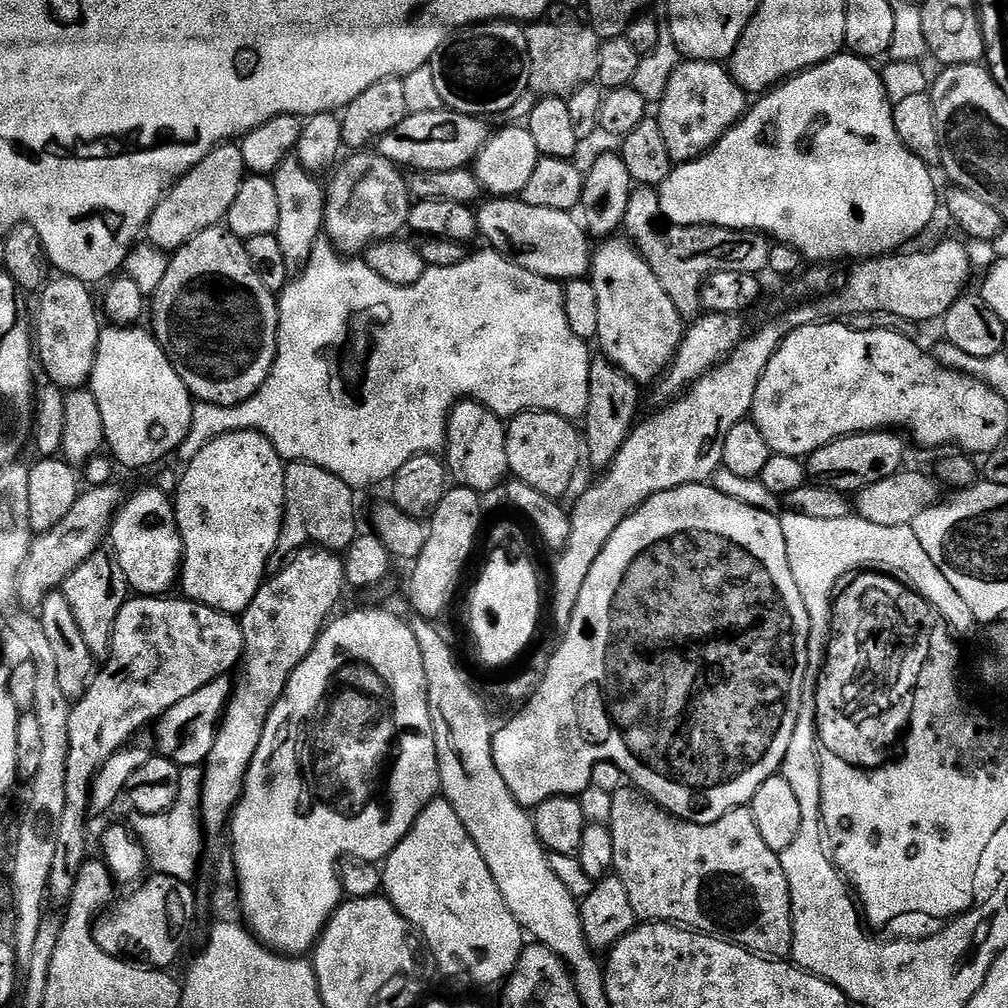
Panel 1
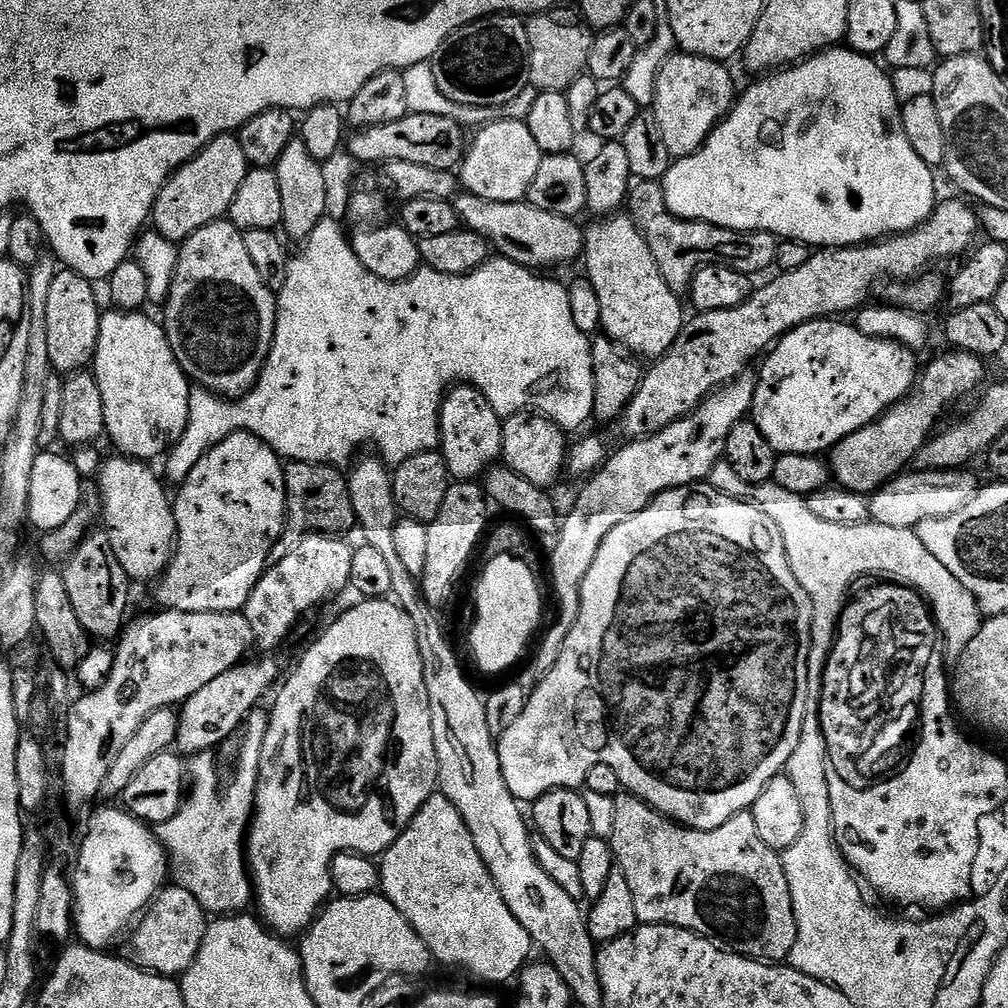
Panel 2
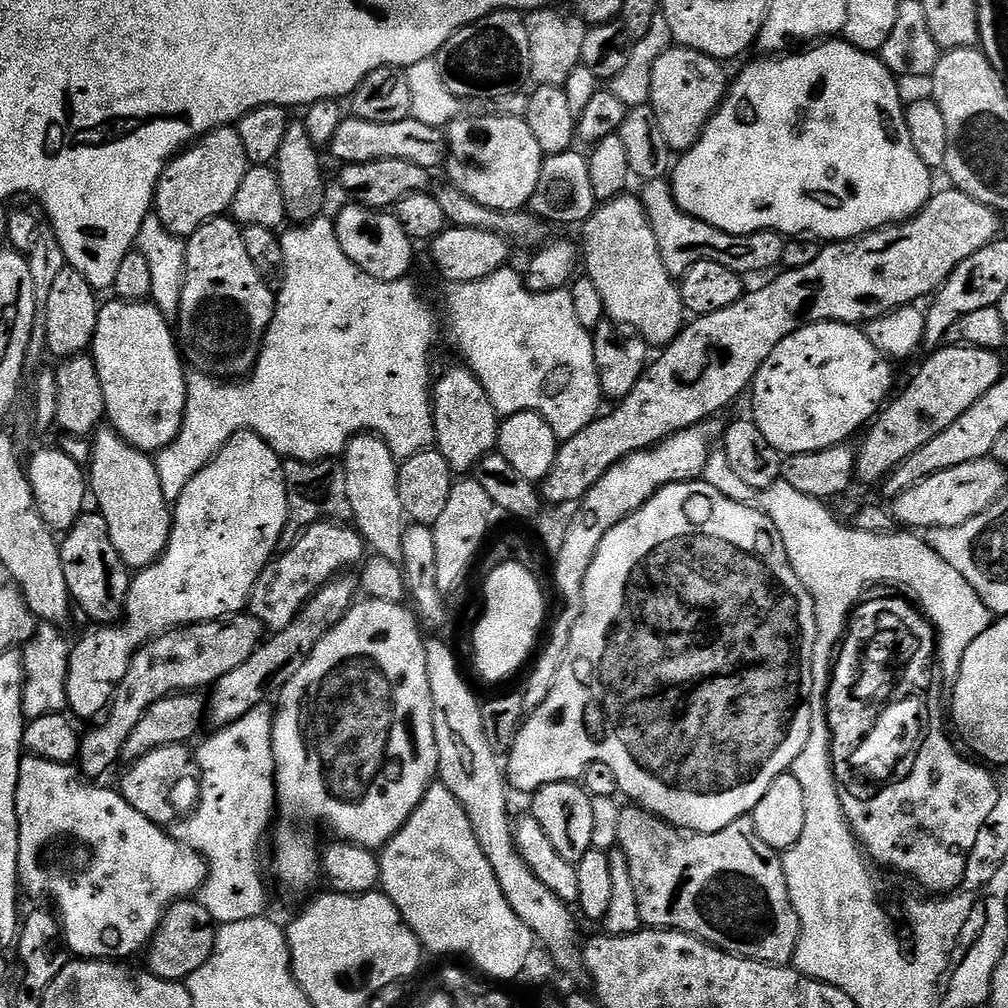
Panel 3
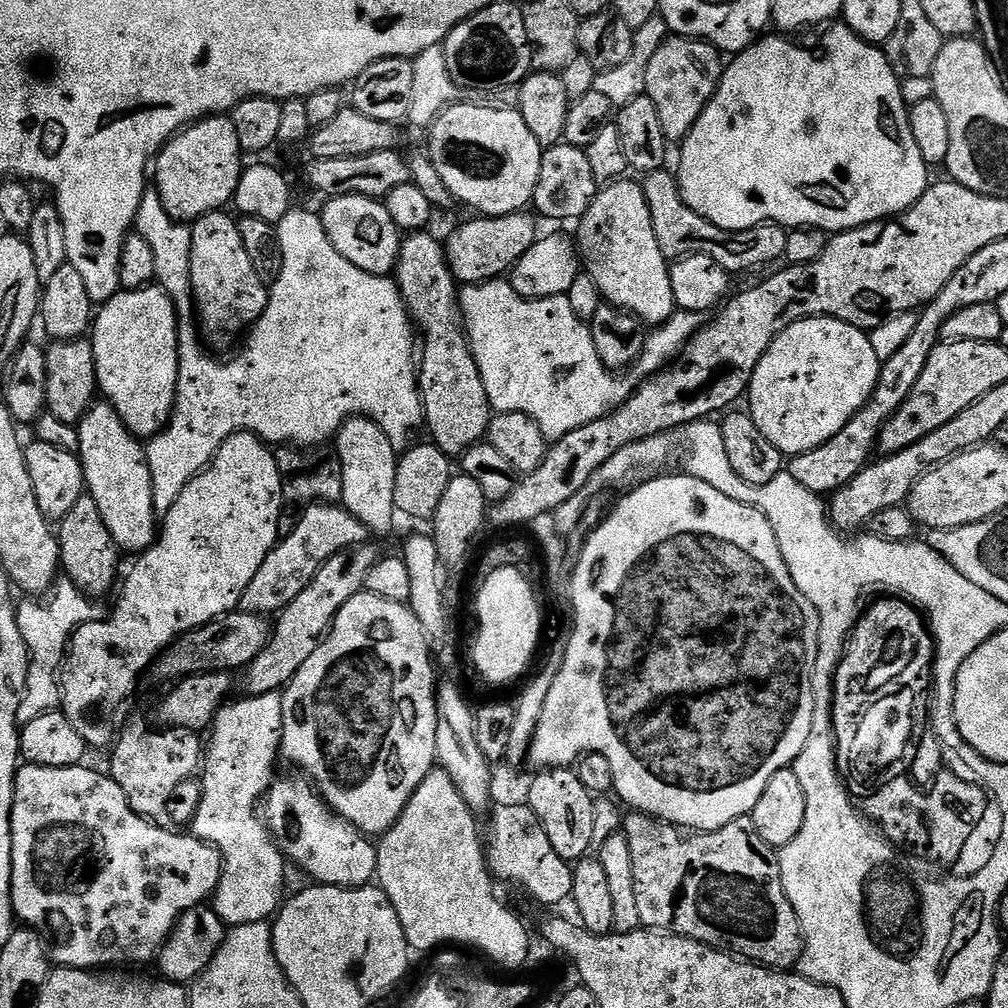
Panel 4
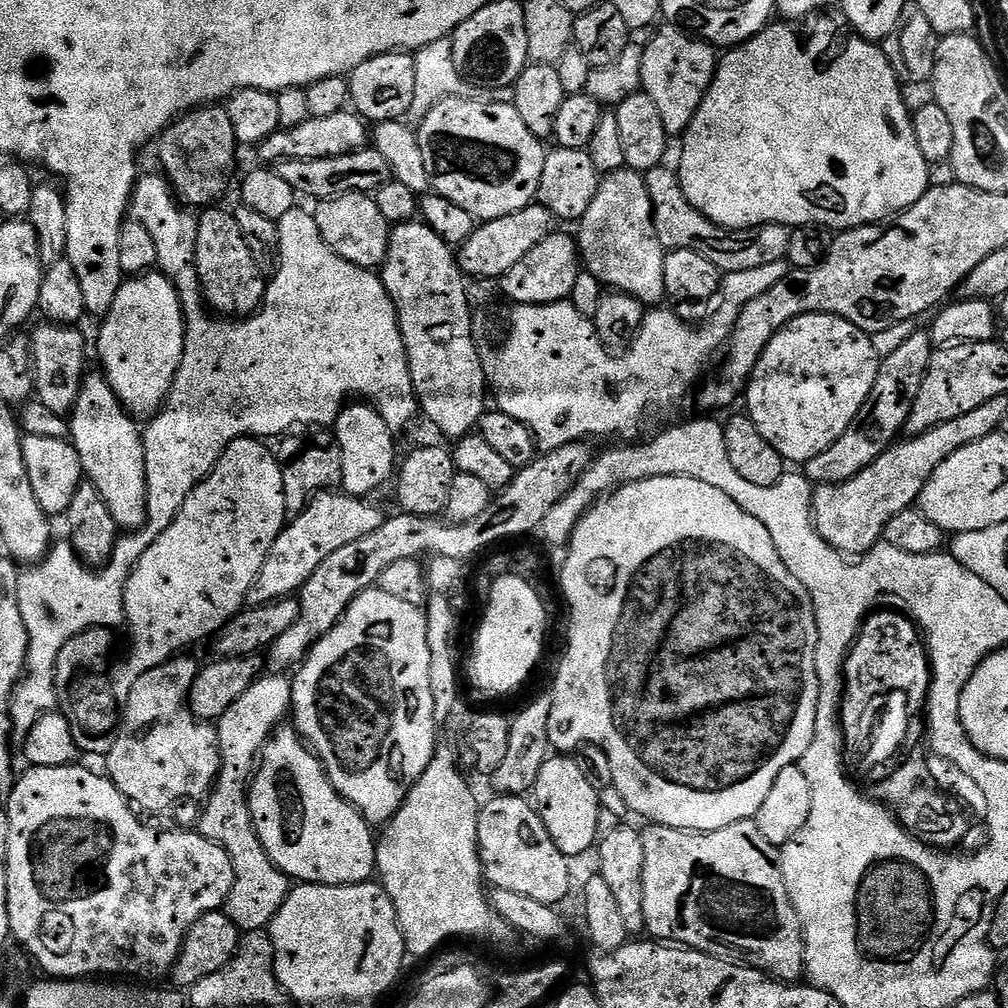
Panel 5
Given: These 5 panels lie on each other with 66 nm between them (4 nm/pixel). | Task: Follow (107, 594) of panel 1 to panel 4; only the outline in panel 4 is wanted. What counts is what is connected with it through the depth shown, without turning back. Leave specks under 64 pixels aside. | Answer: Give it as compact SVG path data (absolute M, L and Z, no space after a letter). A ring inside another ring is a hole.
M85 494L78 498L78 502L74 502L70 514L66 514L66 518L59 521L58 539L61 569L67 579L75 582L82 592L99 598L106 595L112 587L117 587L116 571L120 568L122 556L102 518L102 510L98 510L98 502L94 502L92 496Z

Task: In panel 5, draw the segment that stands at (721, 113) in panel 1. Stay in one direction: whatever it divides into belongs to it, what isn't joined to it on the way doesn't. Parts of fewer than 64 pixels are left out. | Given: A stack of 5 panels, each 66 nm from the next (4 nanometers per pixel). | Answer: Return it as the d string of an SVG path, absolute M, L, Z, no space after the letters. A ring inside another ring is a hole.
M665 23L663 27L657 27L651 33L651 40L645 48L640 87L650 94L660 111L662 126L666 126L669 137L680 138L687 132L694 114L698 114L698 106L702 106L710 90L716 76L718 52L707 40L691 35L675 24Z

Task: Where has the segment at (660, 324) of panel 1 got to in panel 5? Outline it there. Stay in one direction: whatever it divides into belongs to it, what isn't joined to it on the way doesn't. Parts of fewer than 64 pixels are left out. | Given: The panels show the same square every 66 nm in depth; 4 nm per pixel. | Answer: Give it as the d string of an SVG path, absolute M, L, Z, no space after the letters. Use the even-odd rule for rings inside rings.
M623 167L618 172L609 172L601 179L598 190L594 194L594 202L590 202L590 210L586 210L586 214L578 222L580 234L578 233L579 254L583 267L590 274L594 274L594 278L598 278L600 283L607 286L609 289L625 292L634 298L638 298L646 306L656 306L665 299L664 283L666 282L666 274L664 273L664 258L666 255L665 248L660 244L658 234L654 230L654 222L652 221L652 203L650 202L650 194L646 190L646 182L643 175L632 171L630 168Z

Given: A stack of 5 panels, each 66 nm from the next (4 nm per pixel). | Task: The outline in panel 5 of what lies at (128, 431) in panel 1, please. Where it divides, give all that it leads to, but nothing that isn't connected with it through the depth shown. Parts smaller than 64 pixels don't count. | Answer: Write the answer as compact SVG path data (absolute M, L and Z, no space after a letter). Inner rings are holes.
M159 270L125 279L118 298L114 298L114 306L110 306L101 324L104 325L96 344L94 340L94 348L100 351L103 379L108 381L129 416L147 421L163 408L182 362L184 311L176 287Z

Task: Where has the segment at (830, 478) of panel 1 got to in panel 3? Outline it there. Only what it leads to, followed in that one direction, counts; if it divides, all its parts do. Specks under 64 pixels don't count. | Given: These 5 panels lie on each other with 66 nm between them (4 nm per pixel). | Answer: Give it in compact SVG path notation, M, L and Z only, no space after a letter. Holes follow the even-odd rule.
M940 346L933 352L936 353L913 374L904 393L885 403L876 419L867 425L863 433L864 445L859 445L856 453L854 476L859 483L861 480L864 484L879 485L886 480L889 473L914 454L914 450L926 446L930 438L942 434L946 426L962 418L962 414L966 414L966 410L970 410L970 406L974 406L974 402L978 402L978 398L982 398L982 394L986 394L1006 372L1000 361L1001 353L990 348Z

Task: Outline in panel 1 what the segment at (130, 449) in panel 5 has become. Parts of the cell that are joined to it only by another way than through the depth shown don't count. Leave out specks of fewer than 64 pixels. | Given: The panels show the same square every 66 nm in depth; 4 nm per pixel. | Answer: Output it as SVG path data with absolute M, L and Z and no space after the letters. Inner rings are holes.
M144 488L132 497L125 499L120 505L116 519L110 529L111 551L116 557L118 566L122 566L122 574L126 574L128 587L133 593L140 596L163 597L173 587L177 587L180 579L180 570L184 562L184 543L178 530L176 509L173 501L160 488Z

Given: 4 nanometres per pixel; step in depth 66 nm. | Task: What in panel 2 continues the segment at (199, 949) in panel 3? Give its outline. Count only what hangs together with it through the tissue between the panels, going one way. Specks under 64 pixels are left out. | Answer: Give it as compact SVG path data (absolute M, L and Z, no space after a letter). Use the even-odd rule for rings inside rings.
M179 886L161 888L156 893L155 900L139 917L131 933L131 963L145 972L154 972L158 976L183 976L184 971L194 962L194 958L198 958L198 950L202 950L202 938L206 938L209 923L203 906L196 901L194 894L190 894L190 890Z

